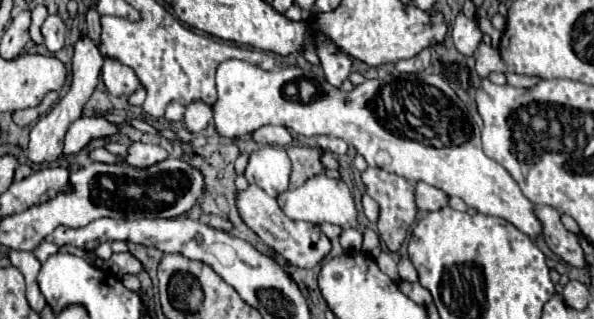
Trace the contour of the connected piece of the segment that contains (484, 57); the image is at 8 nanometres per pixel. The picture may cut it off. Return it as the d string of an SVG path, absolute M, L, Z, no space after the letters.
M485 42L479 44L475 58L477 58L477 72L481 78L487 78L491 72L505 72L505 62L501 60L499 52Z

